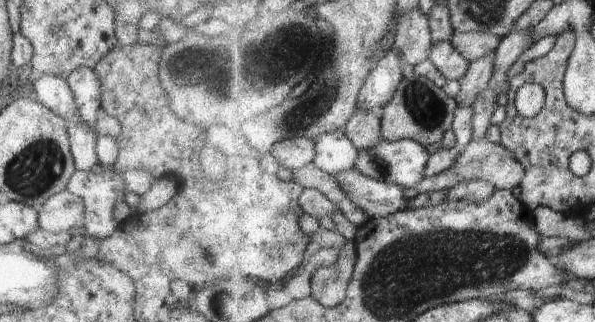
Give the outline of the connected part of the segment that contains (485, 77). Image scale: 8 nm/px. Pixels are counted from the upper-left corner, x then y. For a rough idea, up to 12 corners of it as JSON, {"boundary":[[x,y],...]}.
{"boundary":[[496,53],[471,62],[459,107],[474,106],[496,73]]}

